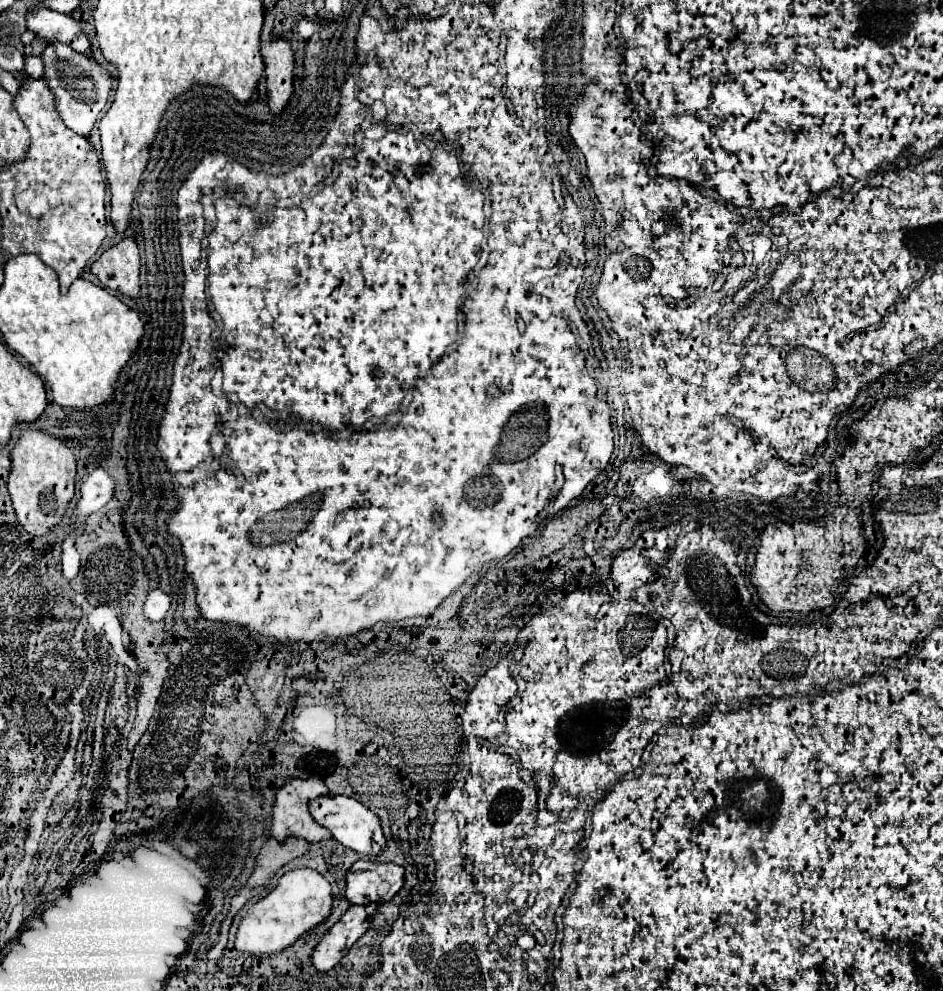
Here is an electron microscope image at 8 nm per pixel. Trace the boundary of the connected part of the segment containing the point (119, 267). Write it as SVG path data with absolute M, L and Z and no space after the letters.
M131 236L111 244L91 266L91 272L105 288L119 290L127 296L139 292L139 250Z

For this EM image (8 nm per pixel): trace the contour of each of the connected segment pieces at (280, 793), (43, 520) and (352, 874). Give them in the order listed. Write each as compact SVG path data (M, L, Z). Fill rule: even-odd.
M285 778L285 784L281 788L275 790L275 804L273 804L273 814L271 814L271 836L275 840L285 840L287 836L301 836L305 838L307 842L319 842L323 838L329 838L331 832L323 826L319 826L313 816L309 814L307 810L307 802L317 798L317 796L323 796L323 794L329 794L327 786L321 782L321 780L315 780L315 778L309 778L309 780L301 780L301 778Z
M19 430L21 436L15 440L13 448L11 448L11 470L7 476L7 488L9 488L9 496L17 514L19 524L35 536L45 536L49 528L53 528L55 524L61 522L61 516L67 508L67 504L73 498L75 492L75 456L73 452L63 444L61 438L41 432L41 430Z
M357 860L347 872L345 898L351 904L387 902L403 886L403 868L393 862Z

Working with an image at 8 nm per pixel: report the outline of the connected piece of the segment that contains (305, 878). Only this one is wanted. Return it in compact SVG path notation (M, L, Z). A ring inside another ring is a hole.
M295 868L295 870L289 870L285 872L277 886L265 896L265 898L259 898L249 910L247 914L243 916L243 920L239 922L239 928L237 928L237 934L235 934L235 950L237 952L247 952L247 954L275 954L287 946L291 946L301 934L305 934L307 930L311 930L313 926L317 926L319 922L323 922L329 912L331 912L331 886L329 882L315 870L311 868Z

